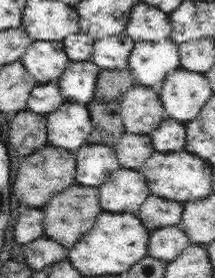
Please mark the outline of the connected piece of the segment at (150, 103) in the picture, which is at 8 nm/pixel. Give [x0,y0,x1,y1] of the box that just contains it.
[120,83,164,134]

